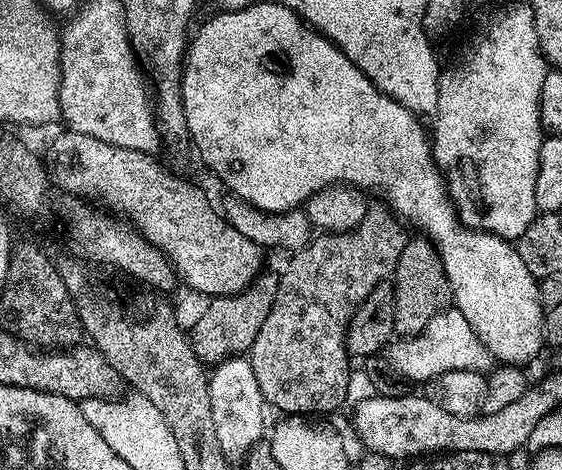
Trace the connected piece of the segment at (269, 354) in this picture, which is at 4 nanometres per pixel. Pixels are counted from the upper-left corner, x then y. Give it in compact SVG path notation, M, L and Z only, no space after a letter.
M367 213L358 226L339 234L319 233L302 249L293 251L289 255L290 263L280 270L272 312L268 312L264 324L260 324L260 332L256 332L256 338L252 340L248 357L263 399L282 410L281 413L308 416L310 412L332 412L343 404L348 394L352 363L351 355L346 353L346 329L350 317L376 284L393 275L400 252L404 252L408 241L408 234L397 226L399 223L389 213L386 214Z

